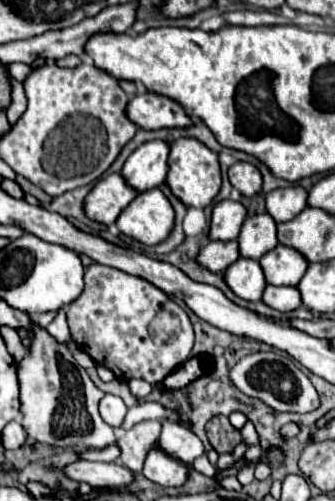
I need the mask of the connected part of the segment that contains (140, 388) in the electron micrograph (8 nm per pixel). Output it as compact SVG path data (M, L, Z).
M132 379L130 389L134 395L138 395L138 399L144 399L152 391L152 385L148 381L142 381L142 379Z

